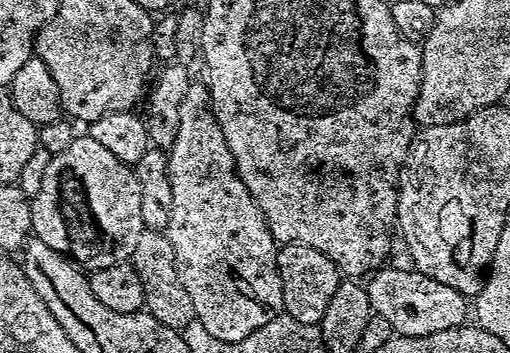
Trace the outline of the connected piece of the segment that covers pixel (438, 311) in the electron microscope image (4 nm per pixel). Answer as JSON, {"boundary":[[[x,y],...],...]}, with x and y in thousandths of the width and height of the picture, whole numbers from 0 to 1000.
{"boundary":[[[753,751],[718,793],[727,878],[755,898],[786,949],[839,949],[865,932],[910,924],[920,904],[920,847],[908,827],[873,807],[833,773],[798,756]]]}

